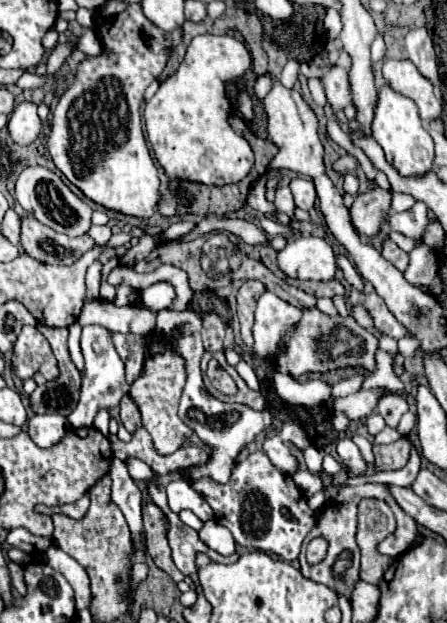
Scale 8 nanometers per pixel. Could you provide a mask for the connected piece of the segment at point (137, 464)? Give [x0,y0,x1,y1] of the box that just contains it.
[124,459,154,481]

